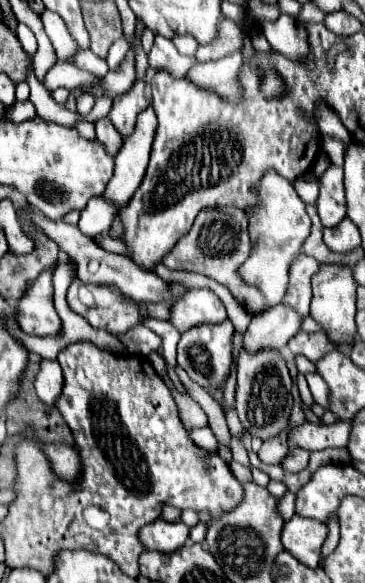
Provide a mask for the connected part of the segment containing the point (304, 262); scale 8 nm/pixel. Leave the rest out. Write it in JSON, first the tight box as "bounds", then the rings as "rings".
{"bounds":[282,254,318,316],"rings":[[[300,254],[300,258],[296,258],[290,266],[290,286],[282,302],[298,310],[302,316],[308,316],[308,310],[310,310],[310,298],[312,298],[310,278],[318,270],[316,264],[318,262],[314,258]]]}

